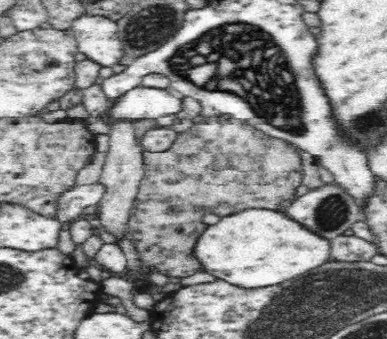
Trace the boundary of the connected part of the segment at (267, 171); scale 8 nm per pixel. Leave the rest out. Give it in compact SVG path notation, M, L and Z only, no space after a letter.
M228 116L210 118L198 128L190 128L177 134L178 138L166 152L143 152L145 174L126 222L127 238L134 244L138 256L142 256L142 276L149 276L150 272L160 272L169 278L182 279L196 272L204 272L201 260L196 258L196 245L204 230L204 224L200 222L202 214L214 212L220 216L228 216L242 208L254 206L286 210L295 199L294 193L298 192L302 180L302 163L300 156L294 152L294 145L262 136L262 132L246 124L238 124L238 120L232 120Z

